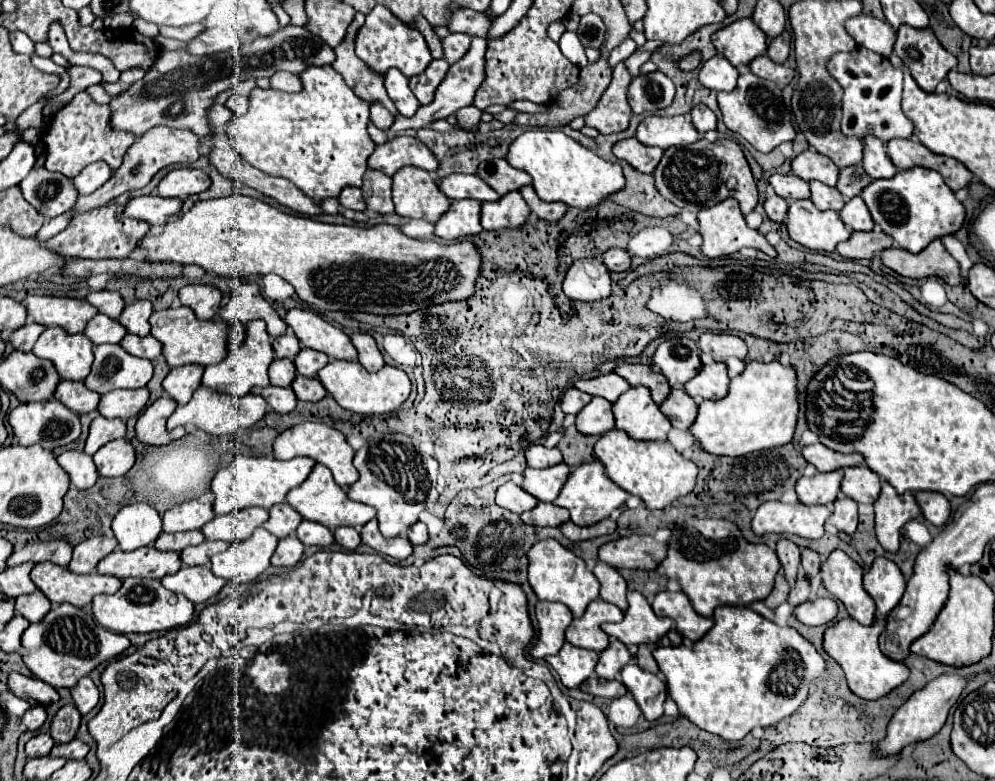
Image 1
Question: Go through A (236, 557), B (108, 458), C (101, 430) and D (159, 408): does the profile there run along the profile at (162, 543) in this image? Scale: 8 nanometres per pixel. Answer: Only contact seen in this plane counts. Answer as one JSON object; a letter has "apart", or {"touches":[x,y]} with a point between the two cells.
{"A":"apart","B":"apart","C":"apart","D":"apart"}

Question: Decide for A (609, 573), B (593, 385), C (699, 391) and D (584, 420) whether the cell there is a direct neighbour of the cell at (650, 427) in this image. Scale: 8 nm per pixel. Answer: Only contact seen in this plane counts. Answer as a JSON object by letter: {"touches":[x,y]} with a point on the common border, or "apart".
{"A":"apart","B":{"touches":[620,394]},"C":"apart","D":{"touches":[613,415]}}

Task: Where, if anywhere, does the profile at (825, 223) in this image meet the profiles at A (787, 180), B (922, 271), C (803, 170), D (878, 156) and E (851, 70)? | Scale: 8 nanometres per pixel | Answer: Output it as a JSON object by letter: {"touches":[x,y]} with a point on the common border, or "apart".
{"A":{"touches":[798,199]},"B":"apart","C":"apart","D":"apart","E":"apart"}

